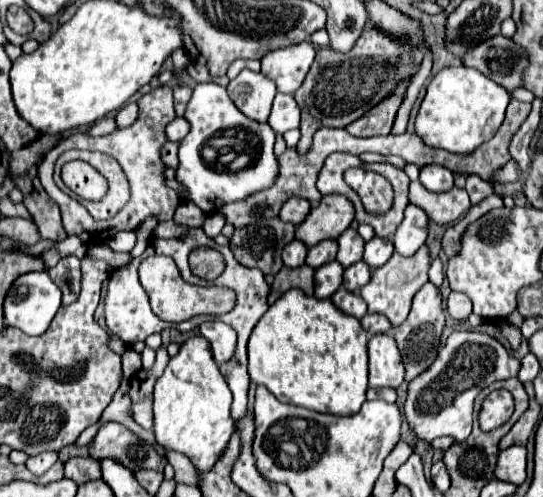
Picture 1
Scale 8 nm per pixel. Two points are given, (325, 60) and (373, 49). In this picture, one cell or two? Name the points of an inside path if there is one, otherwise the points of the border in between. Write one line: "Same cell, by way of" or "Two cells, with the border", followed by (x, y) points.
Same cell, by way of (352, 55)

